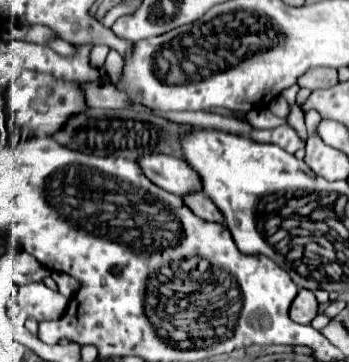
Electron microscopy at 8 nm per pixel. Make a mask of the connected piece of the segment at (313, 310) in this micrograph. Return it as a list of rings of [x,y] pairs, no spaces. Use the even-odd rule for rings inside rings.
[[[300,290],[290,306],[290,318],[298,324],[310,324],[318,316],[318,300],[310,290]]]

